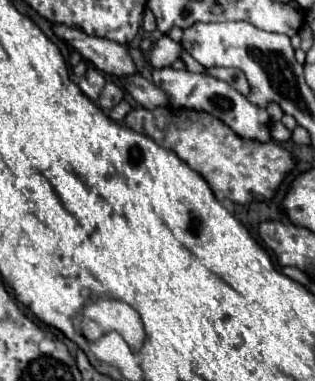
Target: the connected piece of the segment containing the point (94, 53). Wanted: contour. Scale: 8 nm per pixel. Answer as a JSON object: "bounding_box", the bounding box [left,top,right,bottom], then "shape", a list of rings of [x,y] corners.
{"bounding_box":[52,25,136,77],"shape":[[[52,25],[52,31],[58,39],[72,45],[86,61],[90,61],[92,65],[96,65],[100,71],[108,75],[122,77],[122,75],[132,75],[136,71],[134,61],[124,45],[100,37],[90,37],[84,31],[66,25]]]}

